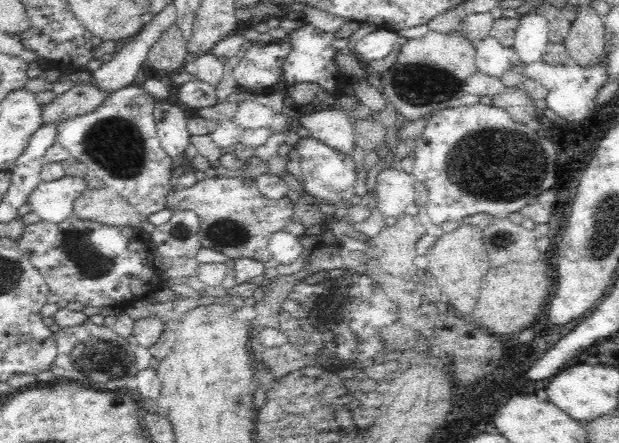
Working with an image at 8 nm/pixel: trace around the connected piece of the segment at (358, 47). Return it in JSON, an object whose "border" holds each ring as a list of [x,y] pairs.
{"border":[[[377,28],[362,37],[355,45],[354,55],[368,63],[386,57],[400,40],[398,32]]]}

